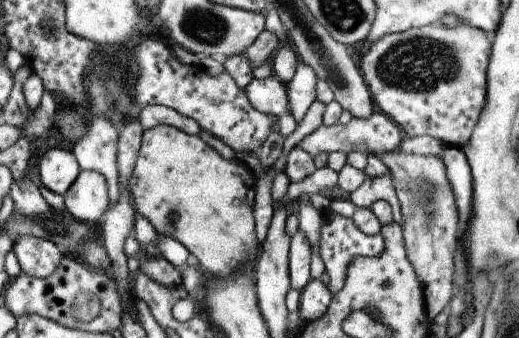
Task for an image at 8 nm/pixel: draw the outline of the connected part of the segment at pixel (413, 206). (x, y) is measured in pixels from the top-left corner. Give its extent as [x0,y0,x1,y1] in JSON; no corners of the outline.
[295,113,457,321]

